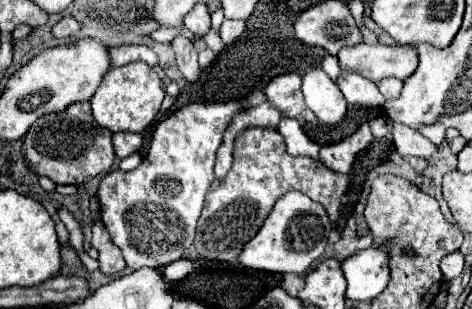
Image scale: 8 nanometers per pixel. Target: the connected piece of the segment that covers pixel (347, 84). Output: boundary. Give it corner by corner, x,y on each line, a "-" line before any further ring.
342,72
336,80
340,92
344,94
348,104
360,104
360,106
382,106
384,96
378,92
376,84
366,80
364,76
356,72

